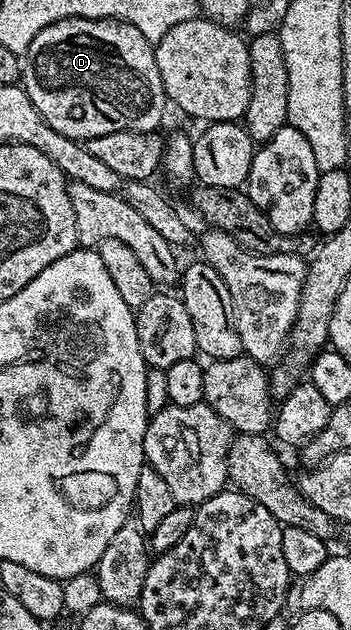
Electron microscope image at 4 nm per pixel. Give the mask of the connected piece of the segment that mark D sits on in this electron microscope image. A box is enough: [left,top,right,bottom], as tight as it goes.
[22,18,166,140]

